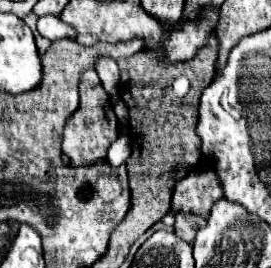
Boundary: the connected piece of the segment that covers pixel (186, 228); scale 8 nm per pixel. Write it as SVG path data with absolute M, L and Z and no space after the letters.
M178 213L176 215L176 225L174 225L174 233L192 243L194 237L196 237L196 231L204 227L204 217L198 217L198 215L186 215L186 213Z

